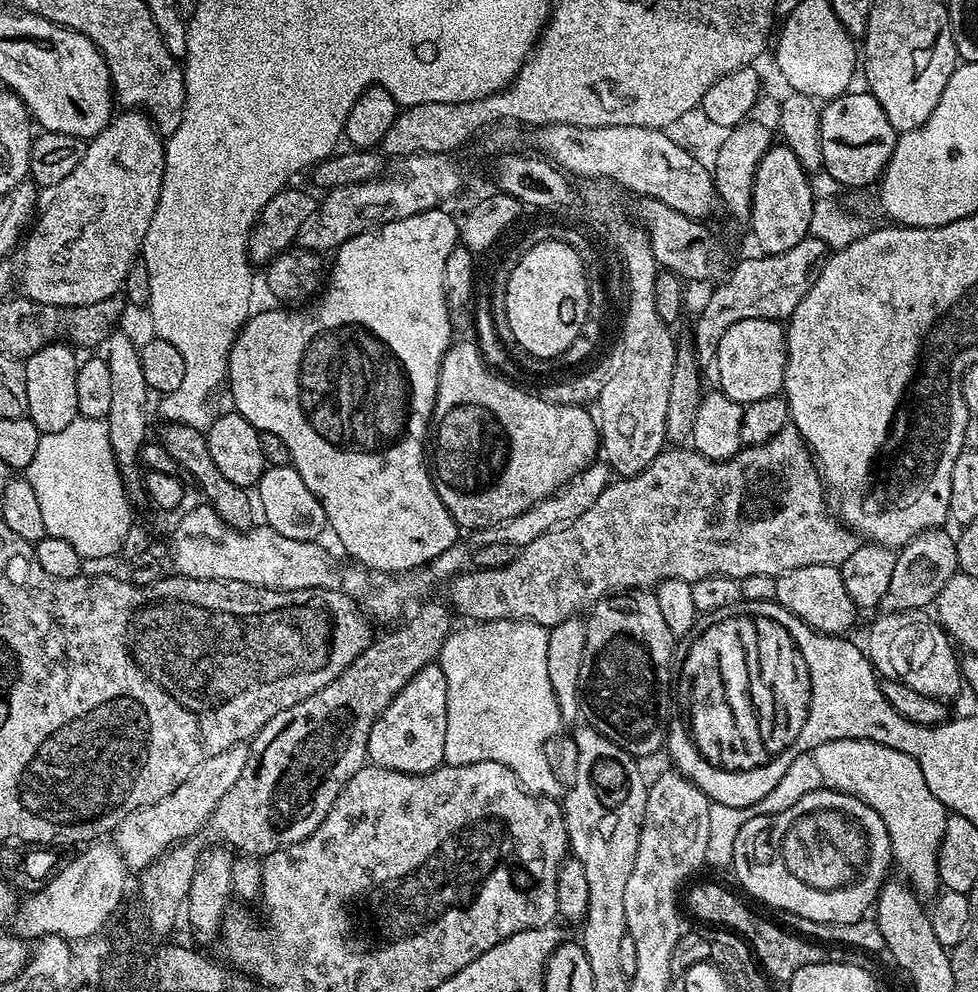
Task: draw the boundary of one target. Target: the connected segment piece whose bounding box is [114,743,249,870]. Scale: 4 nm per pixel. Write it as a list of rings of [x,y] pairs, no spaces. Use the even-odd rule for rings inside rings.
[[[247,743],[235,744],[230,750],[222,750],[222,754],[214,754],[214,758],[206,758],[206,762],[191,772],[169,796],[134,810],[134,814],[126,814],[126,818],[122,818],[120,825],[114,829],[114,847],[123,858],[125,868],[149,868],[172,845],[195,837],[195,832],[207,825],[222,794],[238,782],[238,774],[242,774],[242,766],[246,766],[248,750]]]

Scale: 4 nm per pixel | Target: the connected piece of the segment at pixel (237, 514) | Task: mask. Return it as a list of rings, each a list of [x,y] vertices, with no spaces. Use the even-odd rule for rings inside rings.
[[[171,422],[165,424],[158,440],[168,451],[170,458],[174,458],[174,462],[178,462],[185,473],[189,472],[200,483],[200,492],[205,496],[203,499],[220,515],[222,522],[228,523],[232,528],[247,529],[253,523],[253,497],[251,500],[248,497],[251,495],[245,489],[234,486],[234,482],[230,482],[230,478],[225,478],[222,470],[218,470],[218,465],[215,464],[214,457],[210,454],[207,435],[199,428],[191,428],[189,424],[173,424]]]

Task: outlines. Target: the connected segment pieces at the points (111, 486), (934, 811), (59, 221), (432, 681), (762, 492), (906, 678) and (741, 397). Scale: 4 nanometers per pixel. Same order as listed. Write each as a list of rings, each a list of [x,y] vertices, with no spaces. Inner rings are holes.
[[[79,415],[70,426],[57,432],[43,433],[34,454],[34,462],[26,470],[26,479],[34,486],[34,494],[42,509],[48,535],[63,538],[78,550],[81,560],[116,556],[121,551],[127,532],[134,525],[130,497],[124,488],[116,459],[110,450],[110,430],[107,419],[95,420]]]
[[[872,740],[826,742],[822,746],[813,748],[810,754],[814,758],[814,762],[818,762],[818,774],[822,774],[827,787],[836,788],[840,792],[849,792],[859,800],[865,800],[882,818],[882,822],[890,834],[890,846],[895,867],[897,869],[900,867],[899,875],[903,877],[908,887],[921,898],[935,897],[941,887],[937,864],[938,850],[950,813],[942,806],[942,802],[938,802],[938,798],[934,798],[934,794],[930,794],[930,786],[926,786],[926,778],[918,766],[918,762],[914,762],[914,758],[910,758],[898,750],[875,744]]]
[[[124,110],[121,113],[121,116],[120,113],[113,115],[111,122],[87,141],[82,162],[56,185],[56,197],[45,208],[43,205],[34,227],[23,241],[24,253],[20,256],[24,263],[22,292],[32,300],[63,308],[102,302],[102,298],[110,298],[123,289],[130,262],[141,255],[164,181],[165,141],[143,111]]]
[[[439,663],[427,664],[382,710],[368,739],[368,760],[375,767],[421,776],[444,764],[446,750],[446,678]]]
[[[791,426],[778,430],[772,438],[761,444],[750,444],[741,447],[738,454],[734,454],[728,460],[711,460],[696,451],[691,446],[668,446],[663,452],[659,452],[637,476],[626,476],[616,478],[609,483],[602,494],[598,494],[598,502],[586,510],[586,514],[578,514],[570,523],[563,528],[556,528],[553,532],[542,534],[534,538],[534,542],[523,545],[509,564],[503,564],[497,568],[476,568],[465,570],[458,576],[453,576],[447,581],[448,588],[447,603],[457,613],[460,612],[472,622],[483,622],[486,620],[529,620],[535,624],[541,624],[544,628],[553,628],[558,622],[566,622],[574,615],[591,609],[602,597],[615,594],[621,590],[633,588],[651,589],[660,581],[666,579],[682,579],[693,582],[706,579],[708,576],[728,576],[732,580],[744,582],[747,576],[769,576],[775,578],[786,570],[794,570],[798,566],[839,566],[858,550],[862,540],[851,528],[845,526],[835,515],[830,514],[830,504],[826,499],[826,485],[818,471],[818,465],[808,450],[808,445],[800,437],[800,431]]]
[[[927,611],[885,612],[877,617],[868,628],[866,655],[883,679],[897,680],[910,686],[910,690],[918,690],[918,694],[945,702],[958,695],[960,688],[962,692],[957,649],[948,633]]]
[[[743,320],[722,338],[716,351],[714,368],[720,371],[719,391],[746,405],[758,398],[775,396],[784,386],[786,332],[775,320]]]

